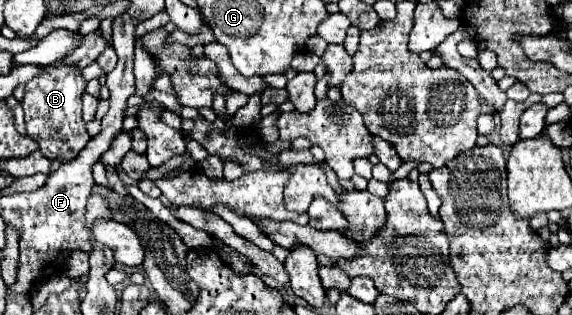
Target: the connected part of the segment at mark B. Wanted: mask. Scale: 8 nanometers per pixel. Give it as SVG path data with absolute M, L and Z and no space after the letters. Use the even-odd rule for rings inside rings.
M60 61L54 65L48 65L48 69L30 79L26 83L26 95L22 99L22 109L26 117L26 131L28 137L32 137L38 143L38 149L48 159L62 159L70 161L78 155L80 149L86 147L90 141L90 135L86 133L86 123L82 121L82 93L86 89L86 83L78 69L74 67L62 67Z

